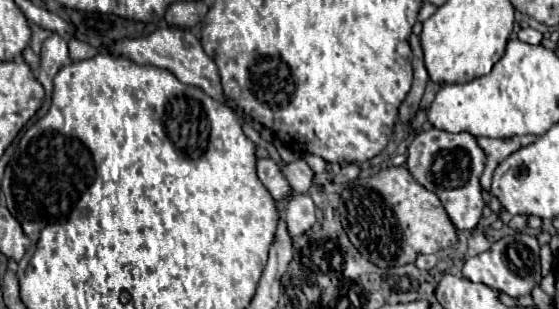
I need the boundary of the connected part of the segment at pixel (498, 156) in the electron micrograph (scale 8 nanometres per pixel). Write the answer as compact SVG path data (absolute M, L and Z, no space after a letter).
M513 136L513 138L497 138L497 140L495 138L477 138L479 146L487 154L487 166L481 176L481 188L491 194L491 176L493 176L493 170L497 168L497 164L503 162L515 150L531 144L533 140L535 140L535 136Z

